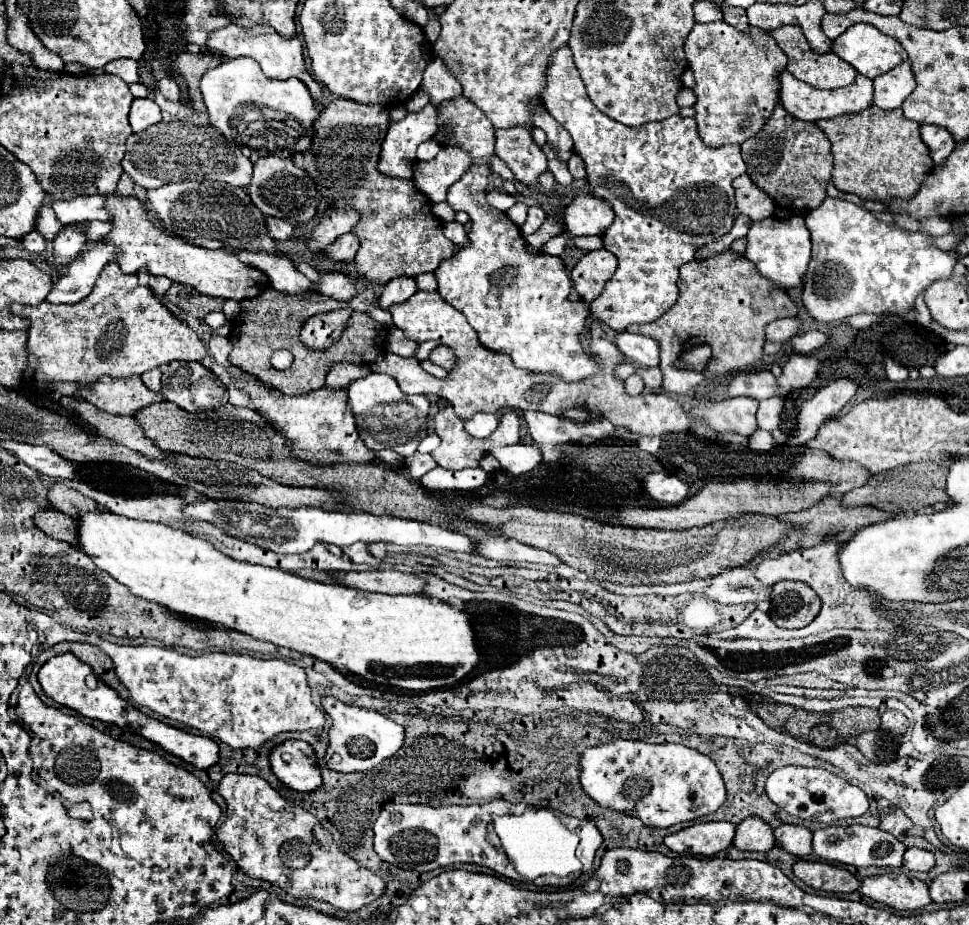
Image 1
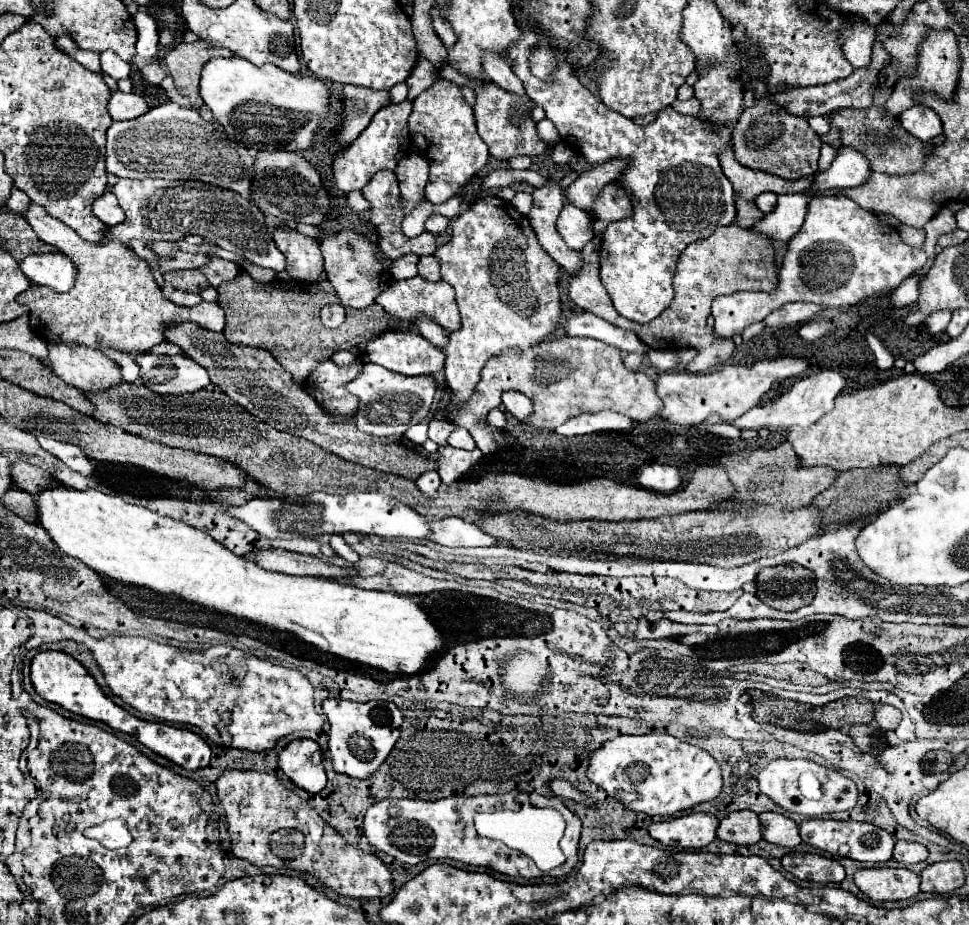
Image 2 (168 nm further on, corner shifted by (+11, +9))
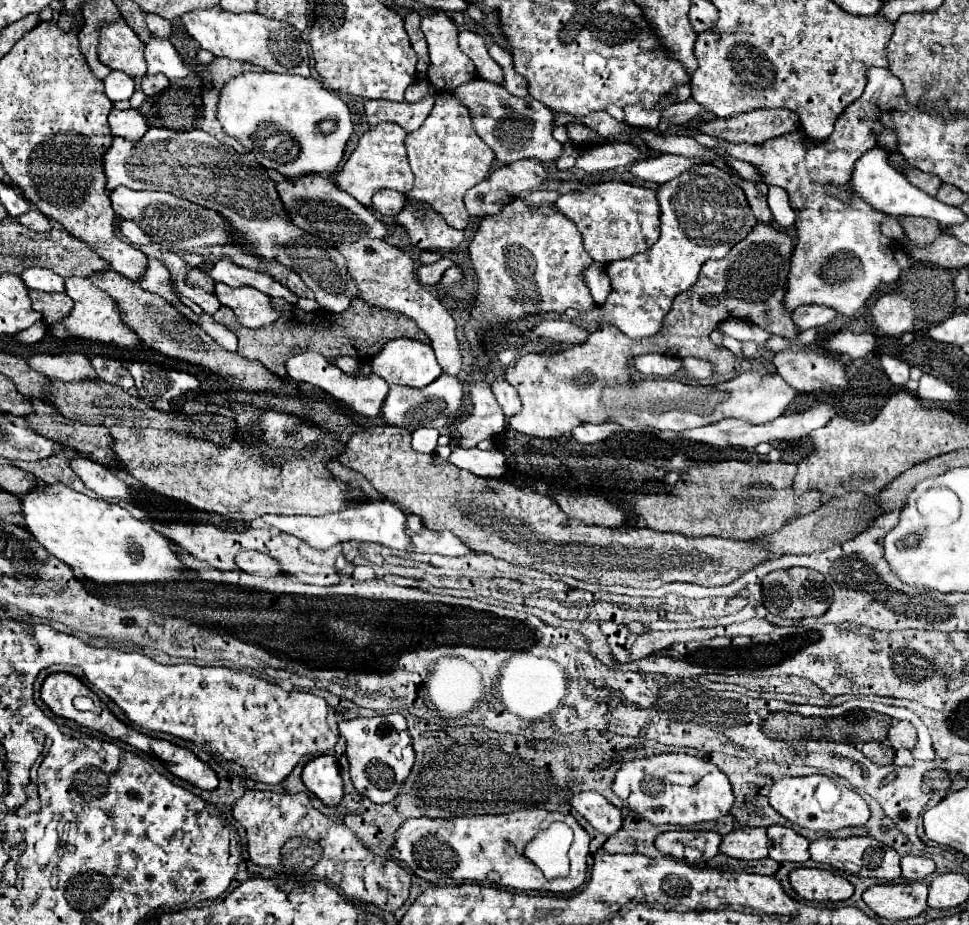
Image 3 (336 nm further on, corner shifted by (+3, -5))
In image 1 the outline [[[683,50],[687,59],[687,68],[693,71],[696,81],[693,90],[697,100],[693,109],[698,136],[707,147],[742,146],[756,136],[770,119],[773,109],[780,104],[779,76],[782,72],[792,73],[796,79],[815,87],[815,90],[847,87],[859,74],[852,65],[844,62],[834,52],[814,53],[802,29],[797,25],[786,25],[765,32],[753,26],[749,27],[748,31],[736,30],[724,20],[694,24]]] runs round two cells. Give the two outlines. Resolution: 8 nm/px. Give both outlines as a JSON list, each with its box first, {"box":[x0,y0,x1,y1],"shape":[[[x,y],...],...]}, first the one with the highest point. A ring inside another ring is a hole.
[{"box":[683,20,788,147],"shape":[[[724,20],[694,24],[683,50],[687,68],[693,71],[696,81],[693,90],[697,100],[693,109],[700,140],[707,147],[742,146],[756,136],[770,119],[773,109],[780,104],[779,76],[786,71],[788,64],[788,57],[770,33],[753,26],[748,31],[736,30]]]},{"box":[767,25,859,90],"shape":[[[786,25],[780,27],[780,29],[767,31],[767,33],[770,33],[778,47],[788,57],[786,71],[792,73],[799,81],[815,87],[815,90],[833,90],[847,87],[850,83],[853,83],[855,77],[859,74],[852,65],[844,62],[834,52],[824,54],[814,53],[810,49],[802,29],[797,27],[797,25]]]}]

